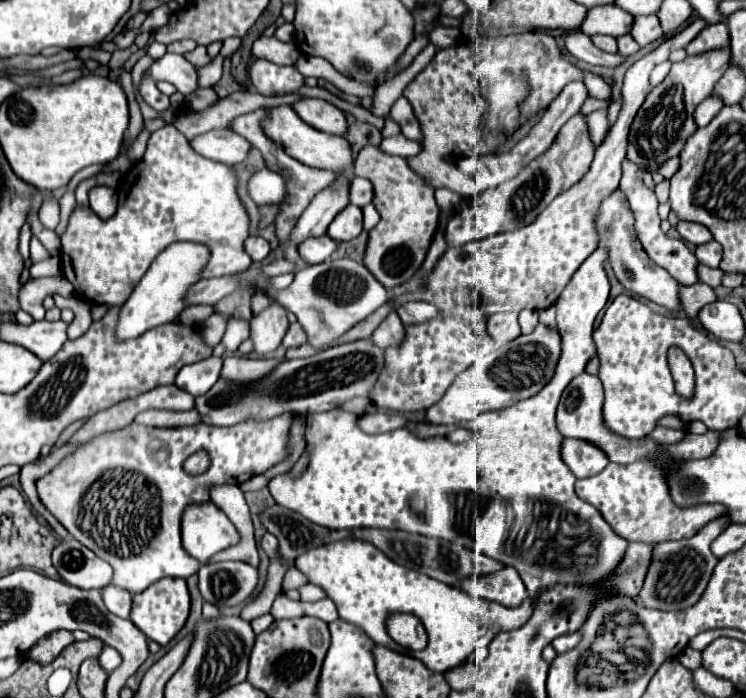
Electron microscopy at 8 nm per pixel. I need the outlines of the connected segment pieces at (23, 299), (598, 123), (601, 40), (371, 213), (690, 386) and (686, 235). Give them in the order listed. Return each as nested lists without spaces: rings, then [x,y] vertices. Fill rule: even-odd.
[[[38,279],[28,281],[28,283],[22,287],[22,291],[20,291],[20,305],[22,305],[22,309],[24,309],[26,313],[30,313],[36,321],[38,321],[38,319],[44,319],[46,309],[44,309],[42,303],[40,303]]]
[[[598,109],[594,113],[590,113],[586,117],[586,125],[588,125],[588,133],[590,133],[590,141],[594,147],[598,147],[606,133],[610,131],[610,121],[608,121],[608,111],[606,109]]]
[[[594,35],[592,37],[592,43],[598,47],[598,49],[602,49],[602,51],[606,51],[606,53],[616,53],[616,39],[614,37],[610,37],[610,35]]]
[[[366,205],[362,211],[364,211],[364,229],[370,231],[370,229],[376,227],[376,223],[380,221],[380,215],[376,213],[374,205]]]
[[[672,347],[668,351],[668,361],[670,361],[670,371],[672,371],[672,377],[676,383],[676,391],[682,397],[690,399],[694,393],[694,369],[692,369],[690,359],[686,357],[686,353]]]
[[[678,221],[676,225],[680,237],[688,243],[694,243],[694,245],[702,245],[702,243],[708,243],[712,241],[712,233],[700,225],[700,223],[692,223],[692,221]]]

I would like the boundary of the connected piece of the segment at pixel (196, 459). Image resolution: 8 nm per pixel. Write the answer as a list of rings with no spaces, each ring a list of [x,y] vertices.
[[[196,453],[196,455],[190,455],[188,461],[184,463],[184,469],[186,473],[204,473],[204,469],[210,467],[210,457],[206,457],[206,453]]]

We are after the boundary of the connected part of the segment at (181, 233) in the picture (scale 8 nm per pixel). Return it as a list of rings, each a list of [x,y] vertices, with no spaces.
[[[164,125],[150,135],[142,161],[134,163],[124,181],[118,185],[118,209],[110,219],[100,219],[90,207],[74,207],[68,217],[66,231],[60,235],[62,275],[74,285],[74,291],[82,299],[90,303],[122,305],[132,293],[134,285],[148,271],[160,249],[166,249],[176,241],[196,241],[208,245],[212,257],[202,277],[222,277],[240,273],[252,265],[252,259],[244,251],[244,241],[248,235],[248,215],[238,199],[236,175],[232,167],[200,157],[192,151],[188,139],[174,125]]]

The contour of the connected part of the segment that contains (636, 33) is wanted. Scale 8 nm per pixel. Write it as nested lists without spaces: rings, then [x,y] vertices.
[[[646,15],[646,17],[634,17],[634,25],[630,29],[630,35],[634,37],[634,41],[644,47],[652,41],[658,41],[664,37],[660,21],[656,15]]]

